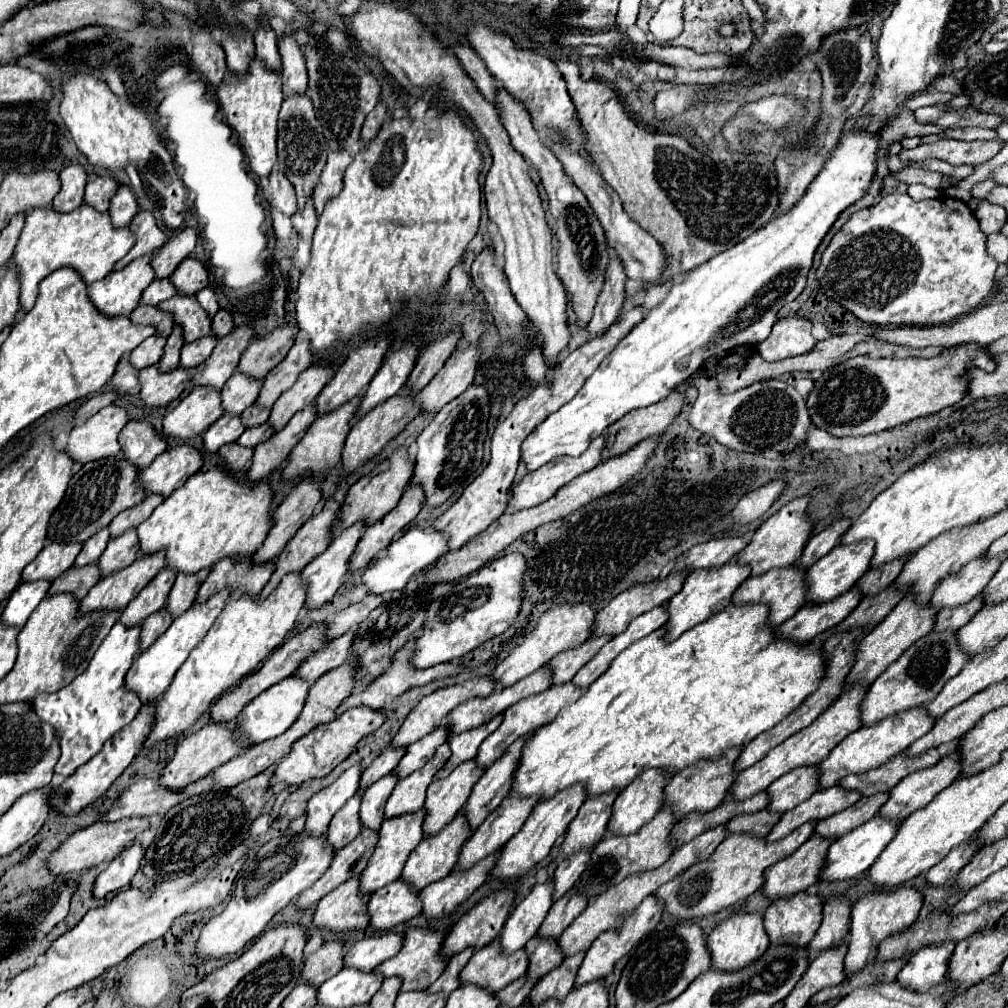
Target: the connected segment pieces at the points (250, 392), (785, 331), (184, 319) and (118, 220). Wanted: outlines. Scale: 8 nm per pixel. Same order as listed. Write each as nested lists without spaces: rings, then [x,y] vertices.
[[[236,372],[222,388],[222,406],[228,414],[242,414],[250,404],[256,402],[262,380],[248,374]]]
[[[782,318],[774,324],[770,336],[762,344],[758,344],[758,354],[768,362],[806,354],[816,344],[810,328],[812,322],[804,318]]]
[[[176,294],[170,300],[160,302],[160,308],[174,314],[174,322],[184,328],[184,342],[194,342],[212,332],[212,320],[208,312],[196,302],[196,296]]]
[[[120,186],[118,194],[112,198],[110,204],[110,216],[114,226],[128,226],[130,220],[136,216],[138,212],[138,202],[134,192],[128,186]]]

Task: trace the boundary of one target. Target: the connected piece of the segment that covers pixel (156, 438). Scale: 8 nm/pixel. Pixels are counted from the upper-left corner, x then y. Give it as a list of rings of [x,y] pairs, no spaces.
[[[144,420],[128,422],[120,432],[118,440],[124,458],[138,466],[140,470],[146,468],[158,454],[162,454],[168,448],[166,438],[158,434],[150,422]]]

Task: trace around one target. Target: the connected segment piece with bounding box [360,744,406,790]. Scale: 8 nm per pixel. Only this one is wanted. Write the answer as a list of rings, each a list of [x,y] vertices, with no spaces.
[[[388,744],[388,746],[380,752],[380,756],[362,772],[360,790],[364,790],[366,786],[370,786],[372,782],[380,780],[384,774],[392,772],[392,770],[398,766],[398,762],[400,762],[400,758],[402,758],[404,754],[406,754],[406,748],[396,748],[396,746]]]

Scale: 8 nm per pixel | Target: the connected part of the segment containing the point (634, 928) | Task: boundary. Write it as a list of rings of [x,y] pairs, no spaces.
[[[650,894],[648,898],[644,898],[644,902],[640,902],[640,906],[636,910],[632,910],[632,914],[628,914],[628,918],[624,918],[624,922],[620,924],[620,930],[608,930],[608,934],[600,934],[600,938],[596,938],[596,942],[592,942],[592,950],[588,950],[584,962],[578,970],[576,984],[586,984],[586,982],[600,980],[600,978],[608,978],[614,964],[656,928],[656,924],[662,918],[662,912],[664,912],[664,906],[660,906],[660,902],[656,902],[656,894]]]

